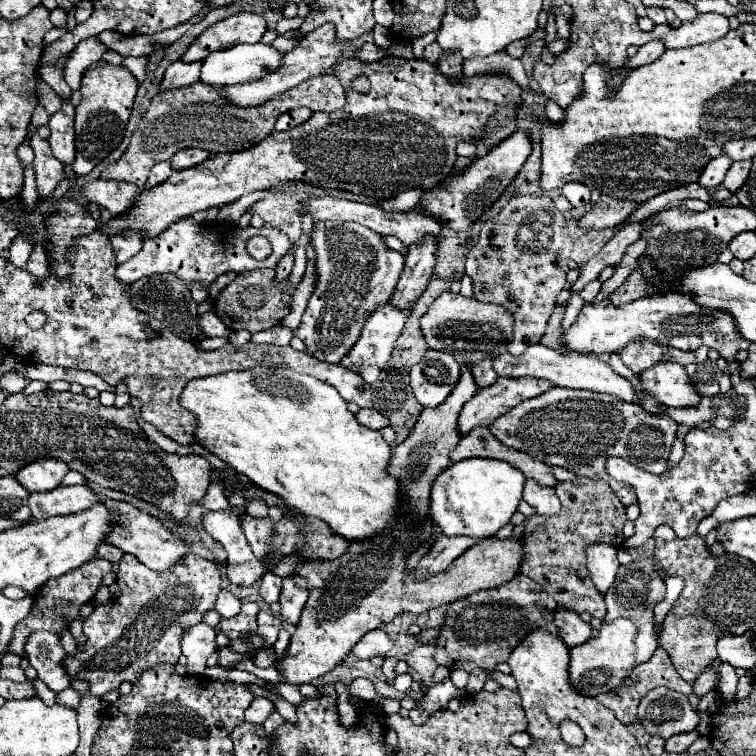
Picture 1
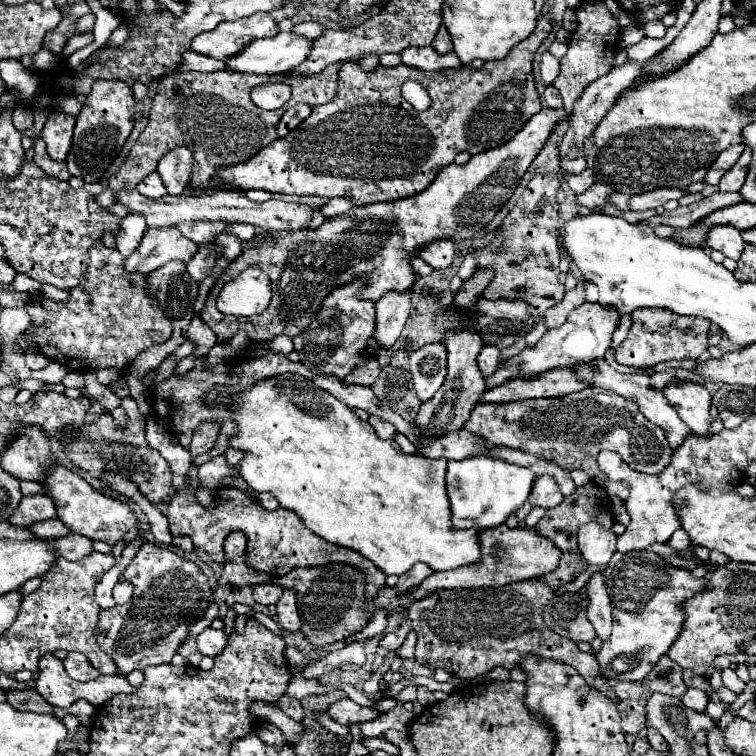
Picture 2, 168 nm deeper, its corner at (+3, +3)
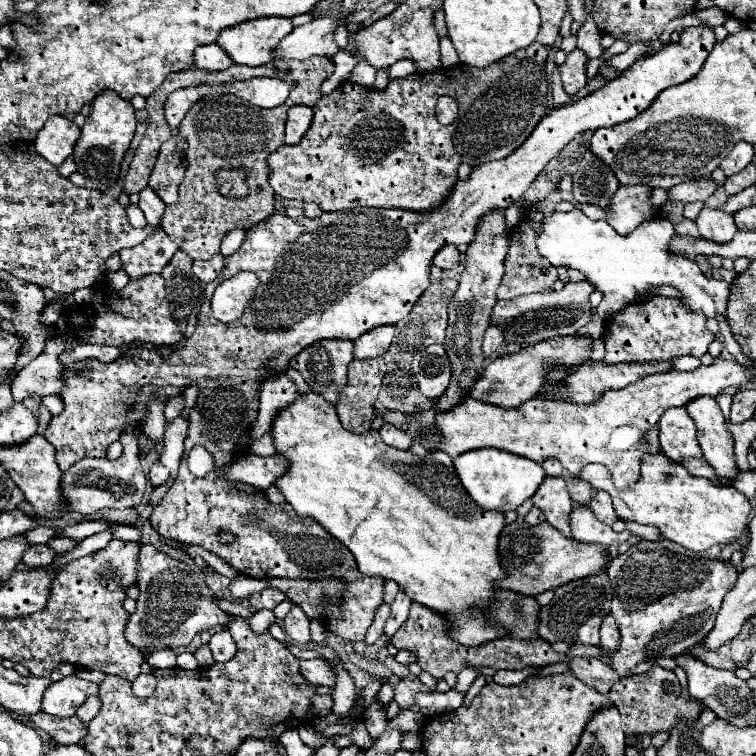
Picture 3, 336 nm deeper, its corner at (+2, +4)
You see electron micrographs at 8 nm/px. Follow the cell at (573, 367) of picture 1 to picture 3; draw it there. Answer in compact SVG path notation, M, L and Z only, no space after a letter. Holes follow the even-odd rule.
M669 408L661 416L661 450L673 462L683 458L701 458L701 448L697 444L697 428L693 418L685 408Z

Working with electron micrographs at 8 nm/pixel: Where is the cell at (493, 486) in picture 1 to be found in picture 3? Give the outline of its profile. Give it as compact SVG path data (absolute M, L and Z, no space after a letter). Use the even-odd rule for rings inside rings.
M495 448L471 450L457 456L453 462L461 478L461 484L465 486L469 496L475 498L475 502L481 508L487 510L501 510L501 512L517 510L525 500L529 500L535 494L535 490L545 480L545 470L539 462L527 460L523 456L505 450L495 450Z

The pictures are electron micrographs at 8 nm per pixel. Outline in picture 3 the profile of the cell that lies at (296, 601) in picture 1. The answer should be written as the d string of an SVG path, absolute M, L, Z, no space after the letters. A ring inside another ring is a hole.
M293 606L287 614L287 618L283 620L283 630L287 632L289 640L297 642L297 644L309 644L311 636L309 636L309 618L303 614L303 610L299 606Z

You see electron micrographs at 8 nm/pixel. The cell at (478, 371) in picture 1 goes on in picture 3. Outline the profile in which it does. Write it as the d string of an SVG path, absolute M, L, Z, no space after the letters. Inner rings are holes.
M491 324L491 326L487 328L487 332L485 332L485 340L483 340L483 352L485 352L485 354L495 352L495 350L497 350L497 348L499 348L503 342L505 342L503 332Z

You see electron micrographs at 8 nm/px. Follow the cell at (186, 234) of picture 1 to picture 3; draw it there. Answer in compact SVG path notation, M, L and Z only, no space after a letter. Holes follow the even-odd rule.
M155 230L145 242L123 250L119 258L129 280L137 280L147 274L161 274L177 250L179 246L163 230Z

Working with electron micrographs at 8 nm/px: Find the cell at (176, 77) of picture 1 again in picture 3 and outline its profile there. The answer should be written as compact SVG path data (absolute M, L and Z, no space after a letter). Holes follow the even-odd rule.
M207 44L207 46L199 46L195 50L195 68L225 70L231 64L233 64L233 60L219 44Z

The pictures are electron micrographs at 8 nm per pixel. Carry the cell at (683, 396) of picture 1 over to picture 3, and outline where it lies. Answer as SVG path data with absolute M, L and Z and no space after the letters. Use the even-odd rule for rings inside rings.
M709 396L695 398L685 408L697 424L697 438L703 450L703 458L709 462L711 468L715 468L715 476L719 480L727 480L727 484L733 484L739 476L733 454L735 442L725 426L725 416L721 408Z

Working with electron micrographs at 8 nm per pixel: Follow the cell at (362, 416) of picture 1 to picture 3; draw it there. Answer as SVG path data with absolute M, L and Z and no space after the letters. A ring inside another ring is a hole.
M385 424L379 430L379 434L381 434L385 444L389 444L393 448L399 448L399 450L409 450L411 444L413 444L413 438L405 430L401 430L401 428L393 426L393 424Z

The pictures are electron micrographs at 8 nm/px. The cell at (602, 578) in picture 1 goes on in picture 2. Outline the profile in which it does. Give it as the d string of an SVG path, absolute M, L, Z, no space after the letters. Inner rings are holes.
M598 523L582 525L582 529L578 529L578 547L588 565L606 567L616 553L616 535Z

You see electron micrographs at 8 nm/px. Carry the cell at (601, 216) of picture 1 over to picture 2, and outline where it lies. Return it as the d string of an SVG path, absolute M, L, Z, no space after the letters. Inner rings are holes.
M654 189L650 193L630 197L630 211L648 211L664 205L670 199L680 199L684 195L682 189Z

